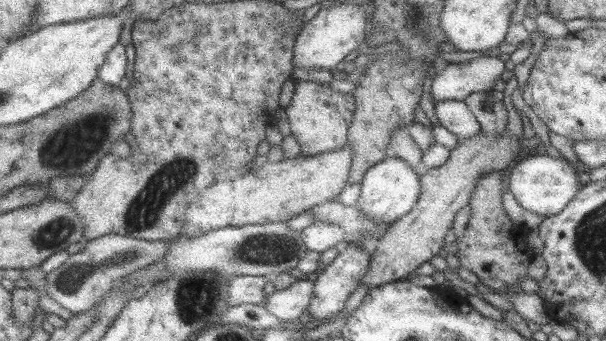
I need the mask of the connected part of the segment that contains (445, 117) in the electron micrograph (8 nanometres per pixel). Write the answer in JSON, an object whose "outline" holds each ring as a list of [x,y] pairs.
{"outline":[[[439,101],[434,105],[439,126],[458,139],[467,139],[480,132],[480,126],[463,101]]]}

